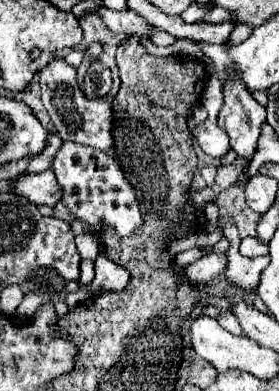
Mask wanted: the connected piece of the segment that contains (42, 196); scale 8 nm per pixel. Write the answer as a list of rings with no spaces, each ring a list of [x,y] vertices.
[[[46,170],[42,174],[30,174],[30,176],[20,176],[16,178],[16,194],[28,198],[30,202],[38,206],[56,206],[62,198],[56,176],[52,170]]]

